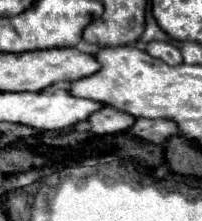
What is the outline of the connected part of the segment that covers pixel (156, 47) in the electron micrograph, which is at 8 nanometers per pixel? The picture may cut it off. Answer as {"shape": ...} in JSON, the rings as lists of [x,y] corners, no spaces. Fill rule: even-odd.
{"shape":[[[149,42],[147,44],[147,52],[153,58],[159,58],[159,60],[171,64],[171,66],[177,66],[177,64],[183,62],[181,50],[175,44],[169,44],[169,42]]]}

